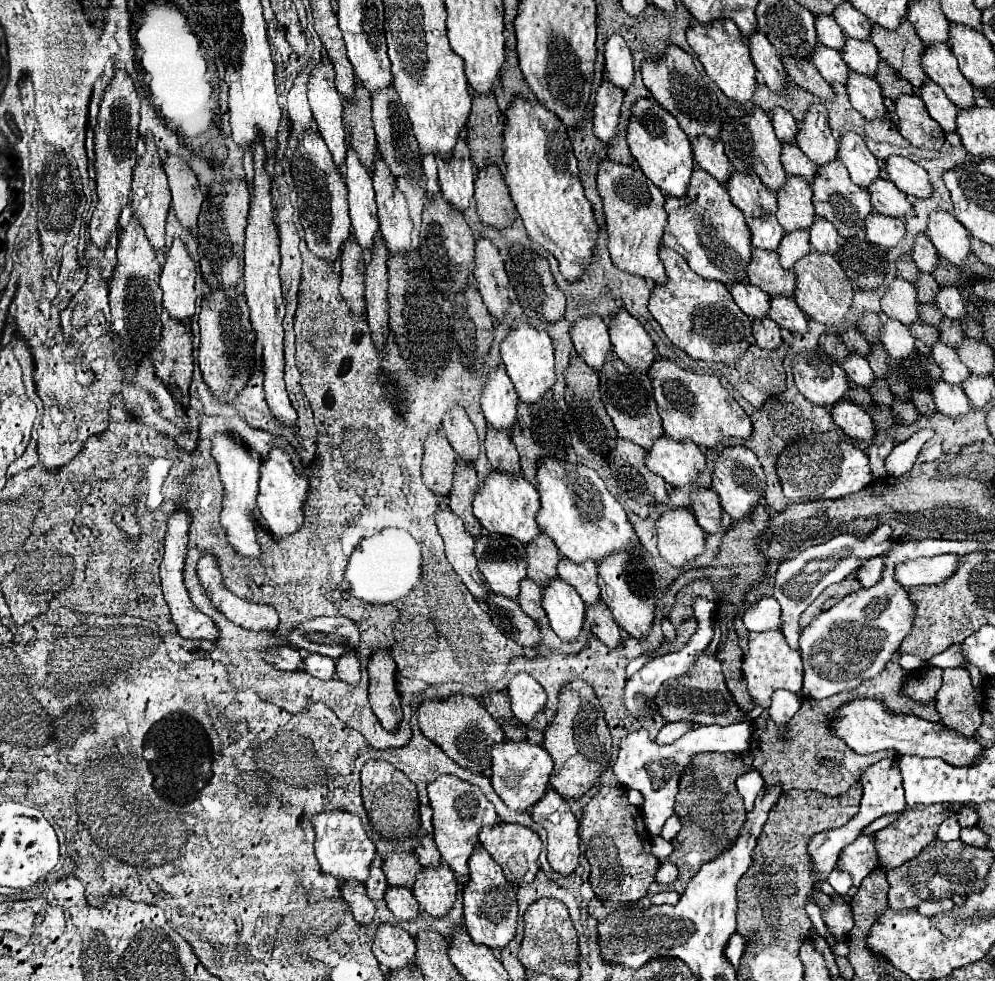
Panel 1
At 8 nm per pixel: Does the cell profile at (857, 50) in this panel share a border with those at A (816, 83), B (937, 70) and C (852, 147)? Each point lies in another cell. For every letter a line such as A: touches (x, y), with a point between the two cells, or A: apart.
A: apart
B: apart
C: apart

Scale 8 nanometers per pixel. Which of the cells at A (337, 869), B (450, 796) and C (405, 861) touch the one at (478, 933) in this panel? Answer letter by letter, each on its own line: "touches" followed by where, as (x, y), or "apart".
A: apart
B: touches (468, 860)
C: apart

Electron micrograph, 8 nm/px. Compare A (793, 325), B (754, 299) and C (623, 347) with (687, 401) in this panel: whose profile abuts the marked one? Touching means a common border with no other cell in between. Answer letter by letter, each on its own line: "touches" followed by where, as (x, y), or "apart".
A: apart
B: apart
C: touches (650, 364)

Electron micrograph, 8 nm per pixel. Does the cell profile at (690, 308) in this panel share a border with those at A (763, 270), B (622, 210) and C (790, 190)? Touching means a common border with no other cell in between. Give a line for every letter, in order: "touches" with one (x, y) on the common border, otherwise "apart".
A: apart
B: touches (663, 268)
C: apart

